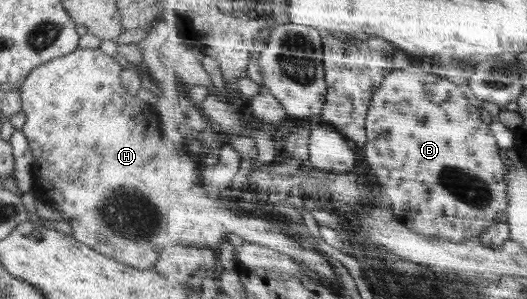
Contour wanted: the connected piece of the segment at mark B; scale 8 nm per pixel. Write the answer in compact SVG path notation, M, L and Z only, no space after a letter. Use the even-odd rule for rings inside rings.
M409 66L401 70L394 70L386 81L382 84L382 88L375 93L373 106L370 108L370 114L366 122L367 133L369 133L369 142L366 146L365 160L368 170L375 174L378 178L378 185L384 196L384 205L390 207L391 210L403 220L403 222L411 229L416 230L419 234L433 238L443 238L453 242L465 242L470 238L477 238L486 233L491 226L499 221L500 214L508 214L510 209L510 184L508 183L507 163L504 160L504 151L499 148L497 138L491 130L491 126L483 120L481 110L475 104L469 102L469 98L463 93L464 89L451 82L443 76L437 74L429 74L423 67Z

